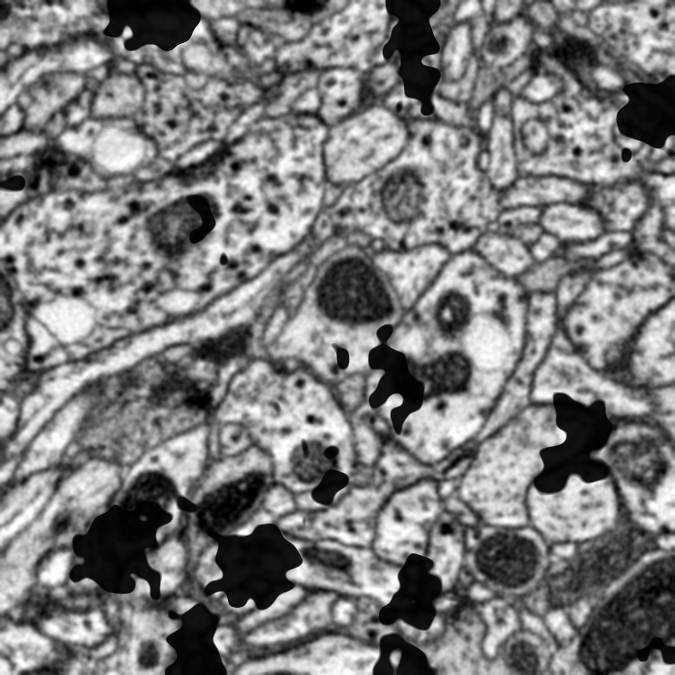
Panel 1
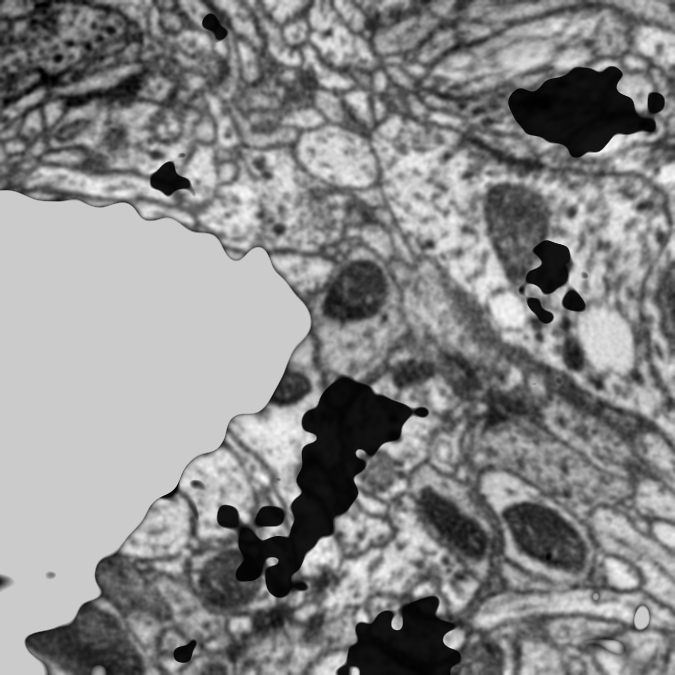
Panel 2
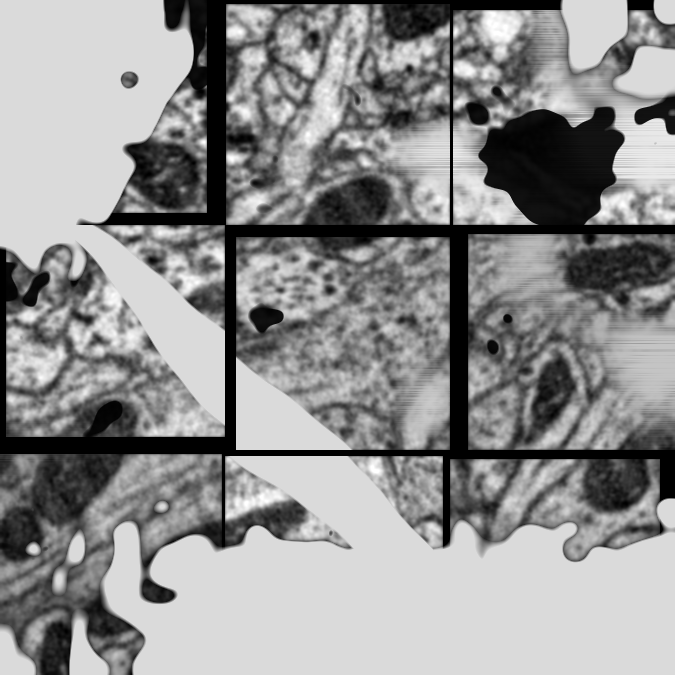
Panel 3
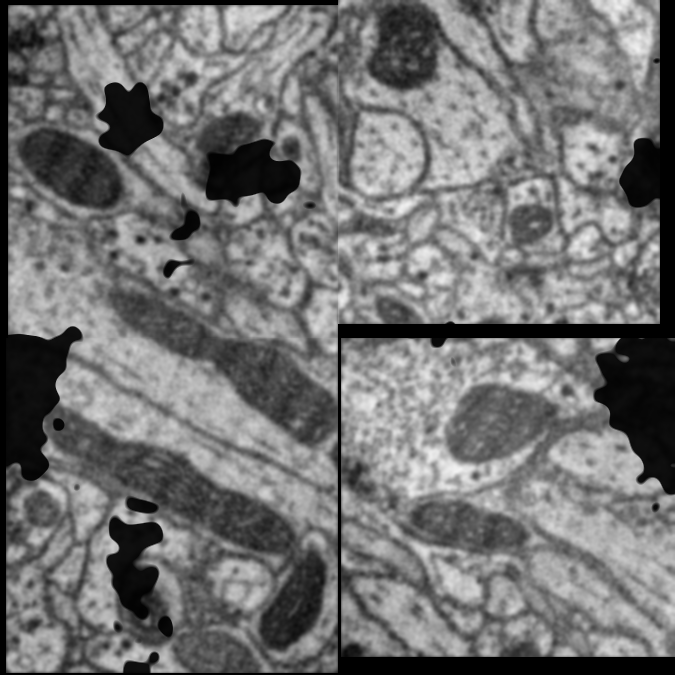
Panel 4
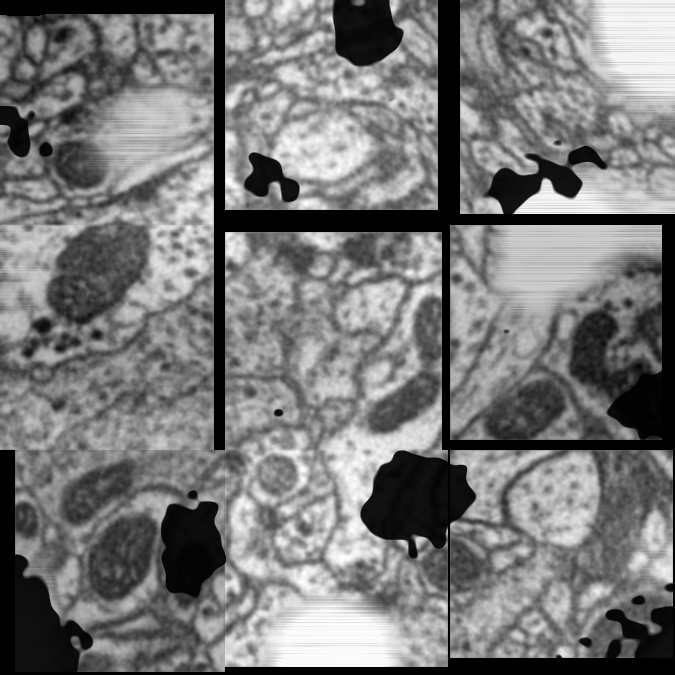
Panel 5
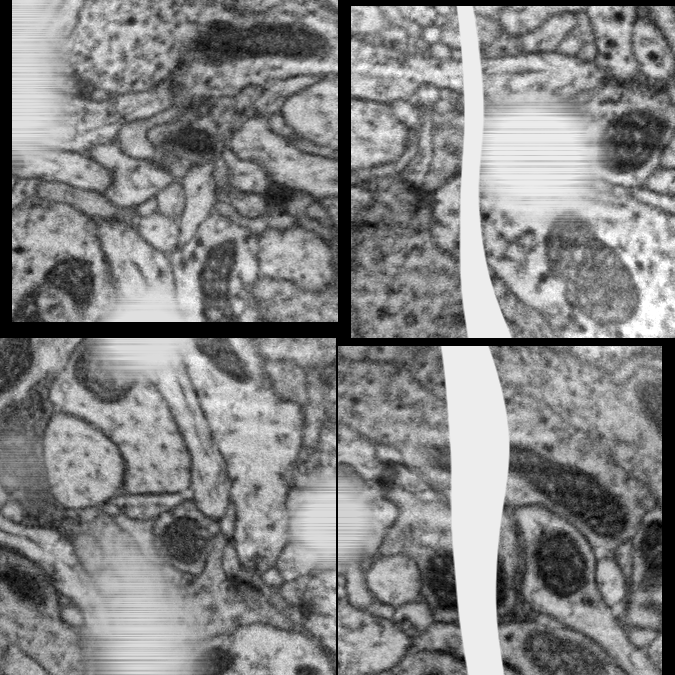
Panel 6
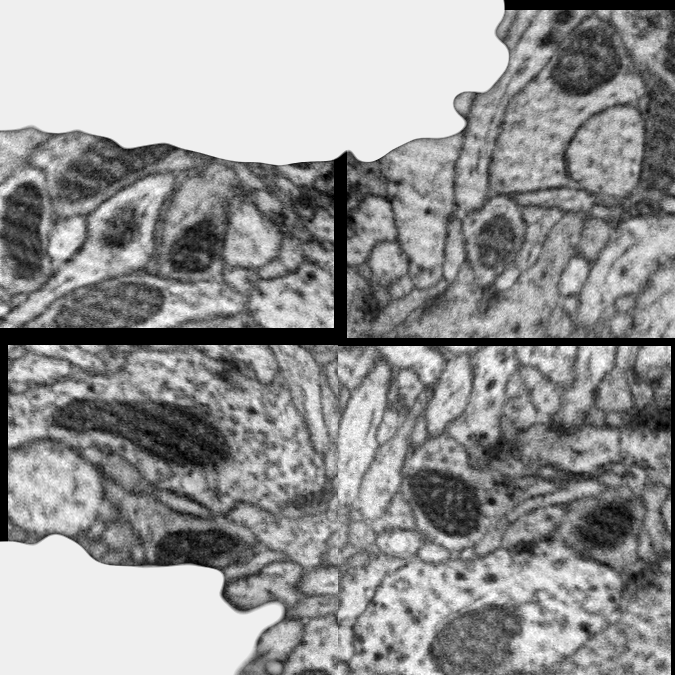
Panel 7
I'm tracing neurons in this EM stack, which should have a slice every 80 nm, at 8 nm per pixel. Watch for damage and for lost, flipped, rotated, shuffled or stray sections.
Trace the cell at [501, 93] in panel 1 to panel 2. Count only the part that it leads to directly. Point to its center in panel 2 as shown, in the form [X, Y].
[199, 180]

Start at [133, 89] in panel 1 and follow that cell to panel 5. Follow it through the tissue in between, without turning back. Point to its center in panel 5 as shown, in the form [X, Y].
[24, 162]

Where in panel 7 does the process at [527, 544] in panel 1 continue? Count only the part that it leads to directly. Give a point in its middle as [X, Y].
[493, 236]

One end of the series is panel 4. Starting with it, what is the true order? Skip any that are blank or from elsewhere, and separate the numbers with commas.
4, 3, 7, 6, 5, 2, 1

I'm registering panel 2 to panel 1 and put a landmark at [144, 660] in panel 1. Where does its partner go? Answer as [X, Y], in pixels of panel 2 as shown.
[534, 661]

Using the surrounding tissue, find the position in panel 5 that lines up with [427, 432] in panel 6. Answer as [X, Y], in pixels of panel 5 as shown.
[190, 427]

